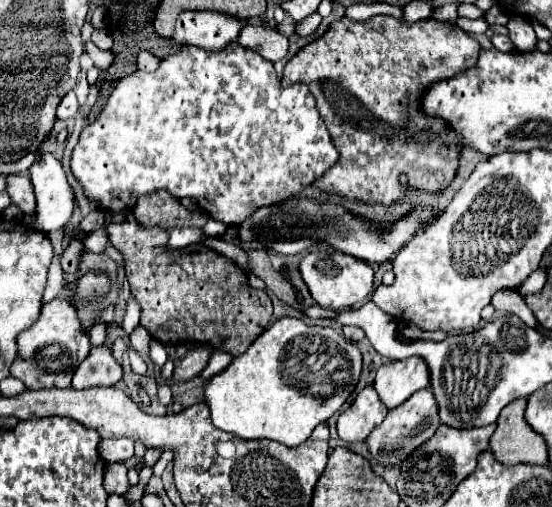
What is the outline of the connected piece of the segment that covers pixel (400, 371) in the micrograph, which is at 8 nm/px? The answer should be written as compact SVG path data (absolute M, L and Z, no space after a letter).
M410 357L404 361L390 361L382 365L374 379L374 389L388 409L402 405L416 391L430 385L428 367L420 357Z

